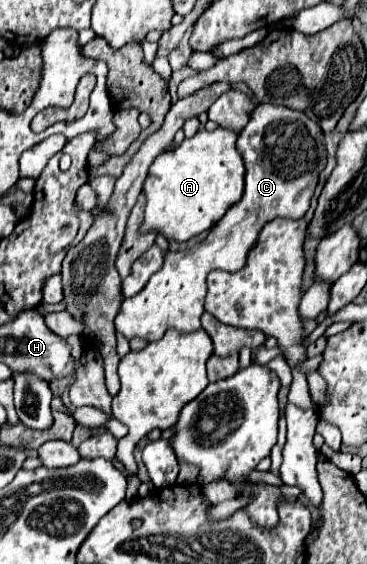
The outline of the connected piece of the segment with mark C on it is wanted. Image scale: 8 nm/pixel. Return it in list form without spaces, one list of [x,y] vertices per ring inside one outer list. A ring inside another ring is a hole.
[[[257,104],[249,122],[239,132],[237,150],[245,164],[245,190],[241,200],[227,210],[205,240],[187,250],[169,252],[165,256],[167,264],[149,278],[147,286],[139,294],[123,300],[115,318],[115,330],[127,340],[143,338],[145,342],[155,342],[161,340],[169,328],[183,334],[199,330],[205,310],[207,274],[211,270],[241,270],[247,252],[267,222],[277,216],[303,218],[309,210],[327,156],[323,130],[317,122],[285,106]]]

